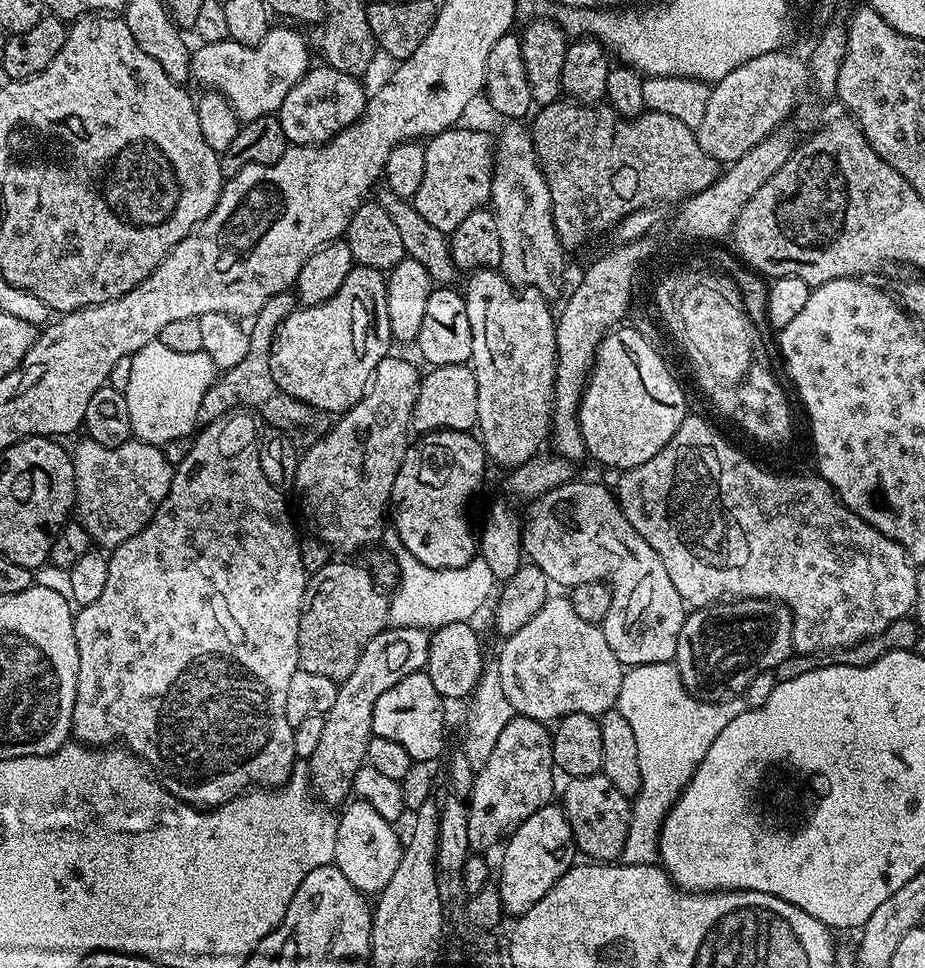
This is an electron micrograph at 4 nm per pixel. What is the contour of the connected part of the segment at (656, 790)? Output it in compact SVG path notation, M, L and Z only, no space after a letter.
M675 663L638 664L629 667L622 678L622 690L616 699L616 708L630 722L630 730L634 730L634 738L638 742L638 766L642 770L642 786L640 792L631 801L632 821L626 838L626 846L622 850L620 860L625 864L656 864L660 855L660 829L668 816L668 811L675 806L684 793L684 788L692 780L700 763L706 758L710 746L714 746L714 738L738 718L738 714L748 711L748 701L744 698L735 700L719 700L712 704L709 700L696 700L684 689Z

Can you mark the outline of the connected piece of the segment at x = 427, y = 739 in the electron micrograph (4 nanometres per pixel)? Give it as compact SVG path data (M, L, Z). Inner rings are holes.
M427 671L415 672L402 678L402 682L398 682L398 686L390 686L390 690L386 690L386 694L382 694L382 698L378 698L378 702L374 706L372 734L382 738L394 738L394 742L398 742L398 746L403 746L406 754L410 754L412 761L439 761L441 759L440 751L444 748L444 707L446 707L446 701L443 696L438 694L438 690L434 690L434 682L430 682Z

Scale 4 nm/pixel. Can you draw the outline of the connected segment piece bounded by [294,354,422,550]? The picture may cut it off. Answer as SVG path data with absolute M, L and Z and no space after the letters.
M395 354L384 356L374 370L372 383L368 385L364 397L333 423L322 440L308 445L312 452L306 447L303 449L296 467L295 489L305 492L306 506L309 507L313 520L316 520L316 525L319 525L320 532L328 540L337 543L340 550L350 547L360 550L363 549L363 544L376 544L381 539L381 532L386 525L384 511L389 511L390 508L394 478L410 447L408 432L410 433L412 411L421 381L422 372L410 361Z

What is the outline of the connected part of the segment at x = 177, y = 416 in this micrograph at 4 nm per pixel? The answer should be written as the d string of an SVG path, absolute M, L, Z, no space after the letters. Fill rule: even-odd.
M159 342L142 346L131 358L130 386L126 386L123 393L126 406L130 406L132 436L157 446L191 437L198 424L196 415L202 398L218 375L215 362L205 351L178 354Z

